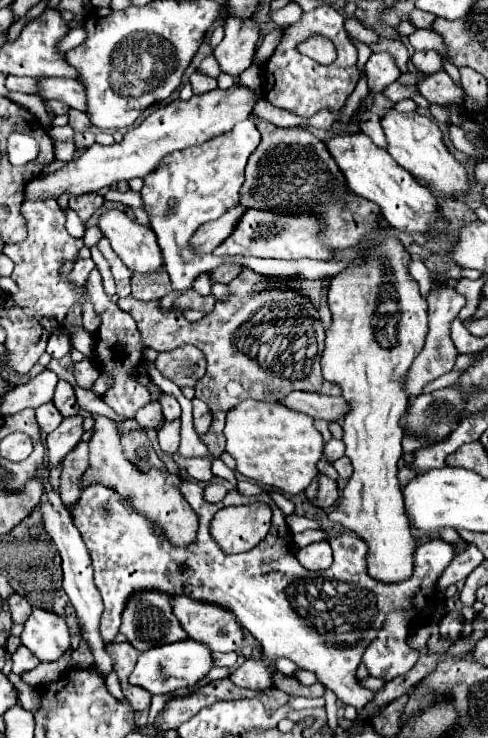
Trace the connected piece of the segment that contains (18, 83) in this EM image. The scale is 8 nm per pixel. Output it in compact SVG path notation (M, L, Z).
M7 75L5 79L5 87L9 91L21 91L21 93L31 93L35 87L35 79L27 79L27 77L15 77L15 75Z

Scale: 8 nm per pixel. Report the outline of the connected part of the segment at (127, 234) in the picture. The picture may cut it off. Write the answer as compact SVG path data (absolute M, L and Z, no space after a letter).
M107 209L99 217L101 233L111 241L113 251L133 271L157 271L163 265L157 237L137 221L131 221L125 211Z

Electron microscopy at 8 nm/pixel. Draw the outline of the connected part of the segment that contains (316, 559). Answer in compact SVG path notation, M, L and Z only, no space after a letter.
M327 541L311 543L311 545L297 551L297 559L309 571L323 571L323 569L331 567L331 563L333 563L331 545Z

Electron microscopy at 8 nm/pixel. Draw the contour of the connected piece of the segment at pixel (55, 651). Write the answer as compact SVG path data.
M33 607L23 627L23 645L31 649L41 661L59 659L71 645L69 627L65 619L53 611Z

